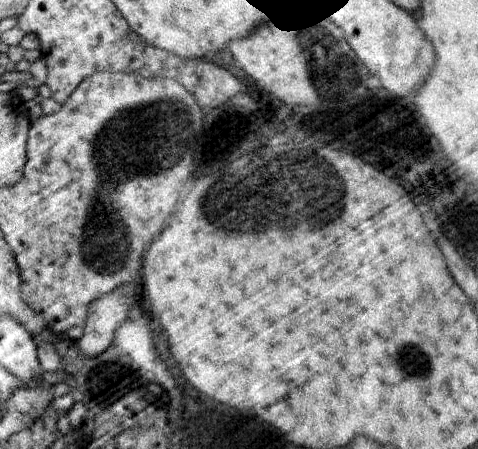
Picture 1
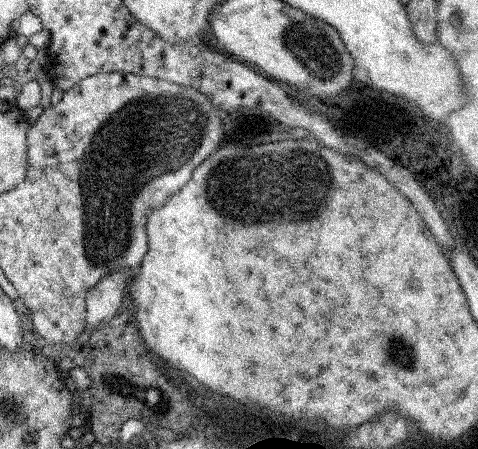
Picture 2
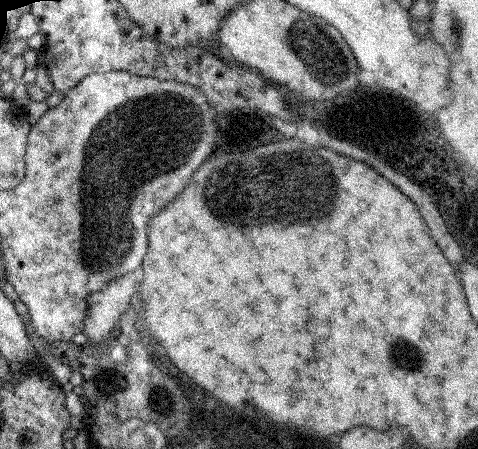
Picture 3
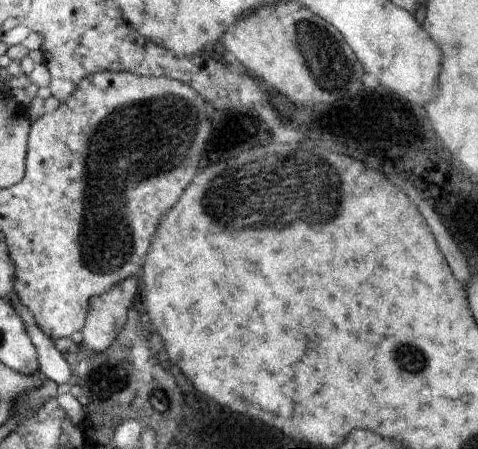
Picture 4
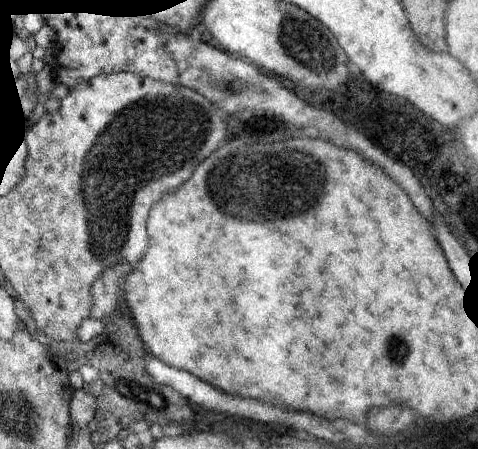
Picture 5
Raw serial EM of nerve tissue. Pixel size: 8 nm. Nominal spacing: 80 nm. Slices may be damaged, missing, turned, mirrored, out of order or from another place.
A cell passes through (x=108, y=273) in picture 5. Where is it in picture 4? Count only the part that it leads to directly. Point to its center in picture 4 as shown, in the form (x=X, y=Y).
(x=107, y=315)

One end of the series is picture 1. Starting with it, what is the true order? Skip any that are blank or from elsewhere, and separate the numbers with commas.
1, 4, 3, 2, 5

